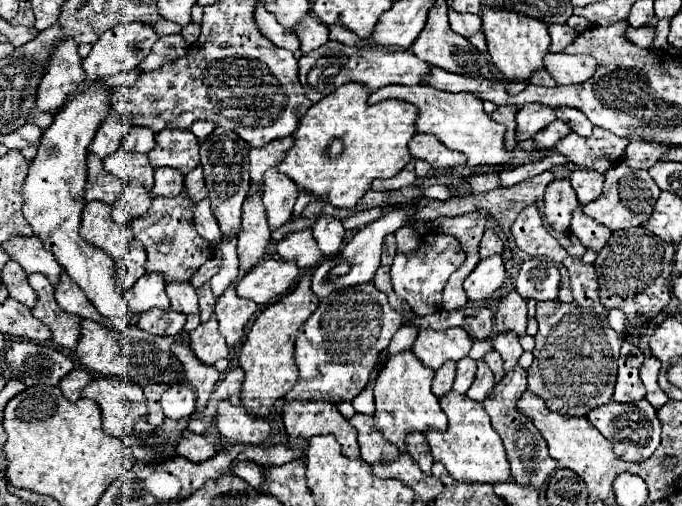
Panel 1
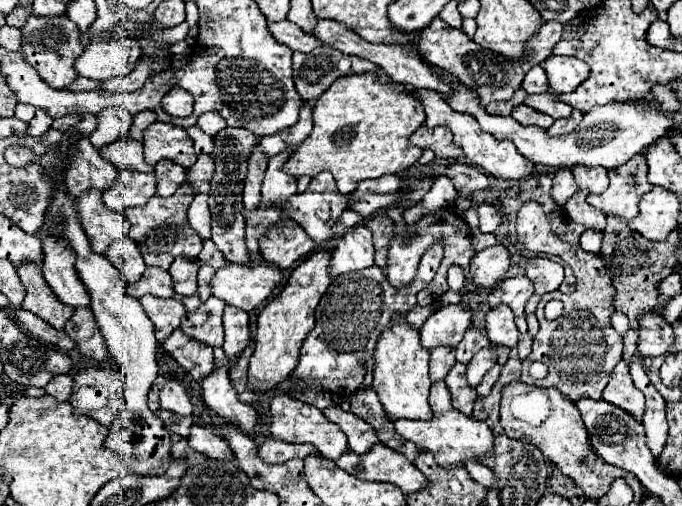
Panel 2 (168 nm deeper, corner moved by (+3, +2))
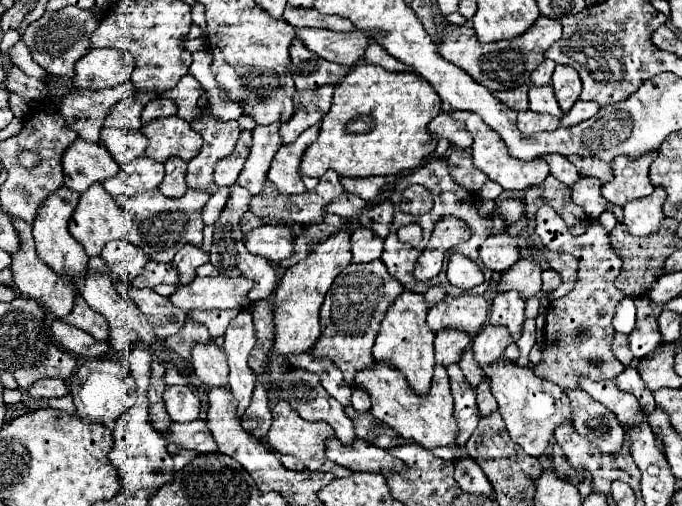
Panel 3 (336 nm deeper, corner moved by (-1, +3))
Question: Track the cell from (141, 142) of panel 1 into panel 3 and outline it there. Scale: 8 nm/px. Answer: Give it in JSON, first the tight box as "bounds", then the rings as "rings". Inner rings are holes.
{"bounds":[142,97,178,123],"rings":[[[158,97],[150,103],[146,103],[144,111],[142,111],[142,123],[158,119],[158,117],[168,117],[168,115],[176,115],[178,107],[174,105],[174,101],[166,99],[166,97]]]}

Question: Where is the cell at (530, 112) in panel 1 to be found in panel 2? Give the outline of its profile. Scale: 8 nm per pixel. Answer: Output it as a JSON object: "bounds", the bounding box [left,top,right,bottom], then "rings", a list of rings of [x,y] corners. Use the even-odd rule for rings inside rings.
{"bounds":[512,104,554,130],"rings":[[[526,104],[516,106],[516,108],[512,110],[512,118],[514,118],[516,122],[520,122],[520,124],[534,124],[534,126],[540,126],[540,128],[544,128],[544,130],[554,122],[550,116],[538,112],[538,110],[534,110],[534,108],[526,106]]]}

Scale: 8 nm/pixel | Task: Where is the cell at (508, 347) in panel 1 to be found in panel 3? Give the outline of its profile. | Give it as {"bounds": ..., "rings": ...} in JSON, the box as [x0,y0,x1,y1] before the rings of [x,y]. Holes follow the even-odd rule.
{"bounds":[490,291,526,341],"rings":[[[518,291],[498,293],[492,301],[490,323],[492,325],[506,325],[510,329],[510,335],[516,341],[522,333],[522,325],[524,325],[524,319],[526,319],[524,307],[526,307],[526,299],[522,299]]]}

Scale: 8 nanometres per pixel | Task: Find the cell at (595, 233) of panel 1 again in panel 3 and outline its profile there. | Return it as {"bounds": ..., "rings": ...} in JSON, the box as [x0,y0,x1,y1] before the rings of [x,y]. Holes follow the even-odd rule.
{"bounds":[572,177,608,217],"rings":[[[582,177],[572,185],[572,201],[584,209],[588,217],[598,217],[602,211],[606,211],[608,201],[600,193],[602,183],[596,177]]]}

